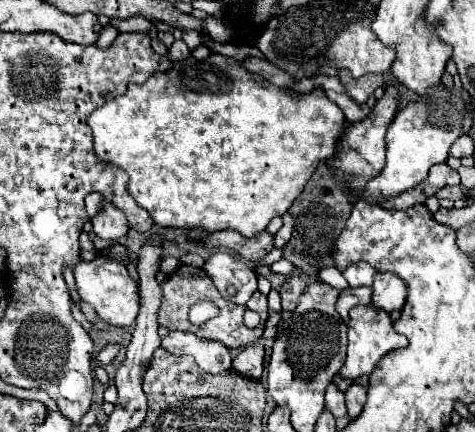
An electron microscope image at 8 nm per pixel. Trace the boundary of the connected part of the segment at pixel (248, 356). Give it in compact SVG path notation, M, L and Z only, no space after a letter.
M253 345L243 349L235 359L233 359L233 369L241 373L243 377L249 379L261 379L263 373L263 347Z

